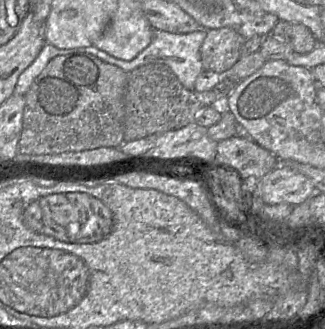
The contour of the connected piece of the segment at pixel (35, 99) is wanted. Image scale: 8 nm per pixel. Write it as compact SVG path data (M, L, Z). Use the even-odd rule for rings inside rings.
M89 53L56 56L24 95L18 153L59 154L116 147L124 142L124 96L128 73Z

